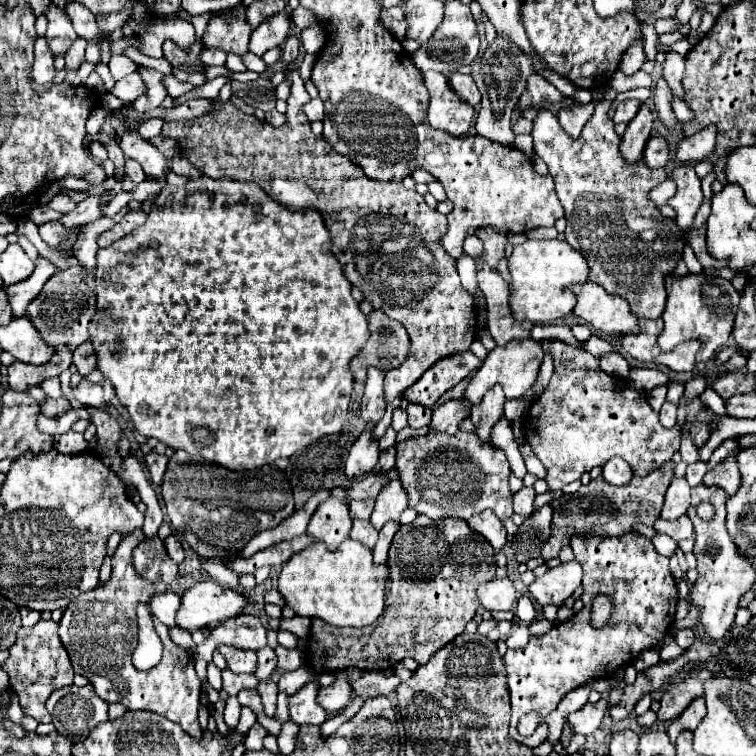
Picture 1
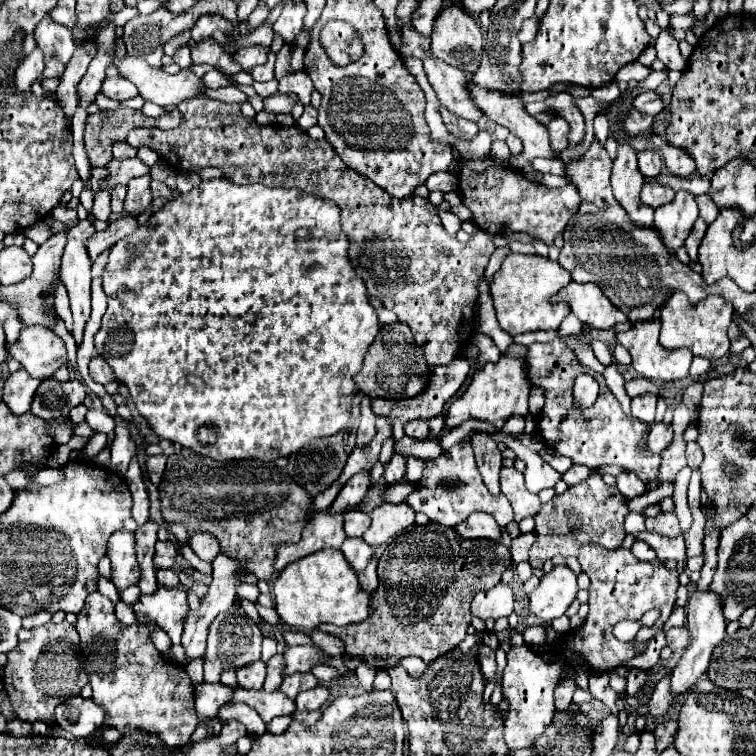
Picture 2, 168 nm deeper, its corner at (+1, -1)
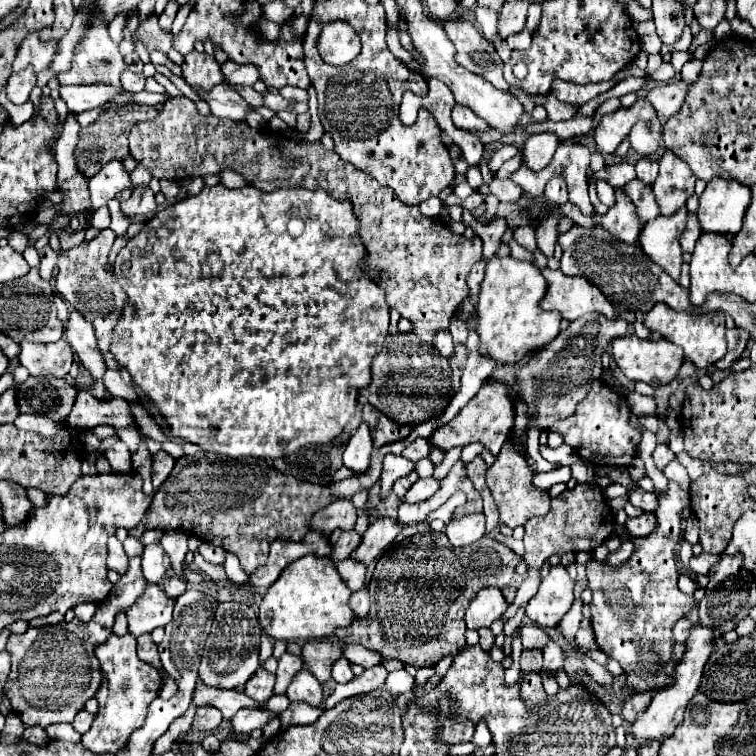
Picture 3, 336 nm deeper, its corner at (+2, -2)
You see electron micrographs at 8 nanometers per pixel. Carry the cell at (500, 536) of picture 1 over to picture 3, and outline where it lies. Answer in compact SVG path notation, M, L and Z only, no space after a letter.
M483 513L465 515L461 519L451 519L451 523L445 529L447 539L453 547L465 547L485 535L485 517Z

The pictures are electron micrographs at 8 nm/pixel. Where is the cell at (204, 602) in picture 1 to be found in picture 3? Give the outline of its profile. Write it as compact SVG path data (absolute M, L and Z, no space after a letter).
M147 583L141 597L125 611L129 633L139 637L151 633L155 627L165 627L173 617L173 601L165 595L161 585Z

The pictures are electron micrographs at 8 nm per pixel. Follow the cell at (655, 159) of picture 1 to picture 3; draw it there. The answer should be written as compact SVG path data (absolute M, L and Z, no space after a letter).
M641 159L641 161L637 161L635 169L637 169L637 179L639 181L643 181L647 185L653 185L653 181L659 173L659 163L655 159Z

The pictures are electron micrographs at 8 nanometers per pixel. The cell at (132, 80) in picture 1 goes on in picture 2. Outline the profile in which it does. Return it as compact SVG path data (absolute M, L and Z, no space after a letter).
M120 76L106 78L104 84L102 84L102 92L104 92L108 98L114 98L114 100L128 100L128 98L138 96L136 86L134 86L130 80L124 80L124 78L120 78Z

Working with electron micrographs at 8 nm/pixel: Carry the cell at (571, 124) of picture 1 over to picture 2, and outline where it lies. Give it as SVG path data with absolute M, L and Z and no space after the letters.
M556 116L550 124L548 124L548 132L550 132L550 140L552 140L552 148L556 148L556 154L560 154L562 150L568 148L568 136L570 136L570 126L564 118Z

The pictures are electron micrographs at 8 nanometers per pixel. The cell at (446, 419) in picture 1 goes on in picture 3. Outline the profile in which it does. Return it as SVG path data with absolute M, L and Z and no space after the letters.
M385 455L383 461L383 471L379 477L381 483L381 491L379 491L379 501L385 501L391 495L391 487L399 477L409 475L415 469L415 465L411 461L407 461L401 455Z

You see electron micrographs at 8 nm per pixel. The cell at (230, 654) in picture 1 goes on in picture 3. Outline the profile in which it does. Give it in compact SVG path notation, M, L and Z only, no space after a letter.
M257 669L255 677L251 677L251 681L247 681L245 685L245 695L255 699L259 705L265 705L273 697L273 685L275 675L265 669Z

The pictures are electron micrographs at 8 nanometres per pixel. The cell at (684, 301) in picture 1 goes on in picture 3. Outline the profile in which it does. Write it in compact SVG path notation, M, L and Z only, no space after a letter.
M657 303L643 319L643 325L649 331L657 331L661 333L667 341L679 345L685 353L685 359L689 359L697 369L707 369L713 363L717 363L725 353L727 353L727 345L725 345L725 315L723 313L709 313L709 315L701 315L695 317L691 313L685 311L673 311L671 307Z

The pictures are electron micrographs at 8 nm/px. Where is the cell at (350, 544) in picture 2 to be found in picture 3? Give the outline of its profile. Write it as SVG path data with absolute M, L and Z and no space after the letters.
M347 559L339 561L339 565L335 567L351 591L359 591L365 585L365 565L359 565L359 561Z

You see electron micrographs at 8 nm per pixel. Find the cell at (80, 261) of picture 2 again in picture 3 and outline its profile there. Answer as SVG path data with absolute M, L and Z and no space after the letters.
M75 309L71 311L69 321L65 323L65 339L69 341L73 351L79 355L79 361L91 373L91 377L101 381L107 371L103 353L97 347L97 339L91 329L91 323L83 321L83 315L75 313Z

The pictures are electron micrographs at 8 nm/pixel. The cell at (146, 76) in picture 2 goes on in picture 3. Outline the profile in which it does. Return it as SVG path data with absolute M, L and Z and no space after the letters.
M227 83L215 85L211 93L199 93L211 107L211 113L221 119L233 119L233 121L245 121L245 117L253 111L253 107Z

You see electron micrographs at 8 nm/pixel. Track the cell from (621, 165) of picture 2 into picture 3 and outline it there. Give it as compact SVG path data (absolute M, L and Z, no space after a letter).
M615 189L615 195L617 195L617 205L611 207L603 217L595 215L595 219L603 225L605 231L611 233L611 237L633 245L637 243L643 225L635 221L635 209L631 209L631 201L623 197L623 189Z

